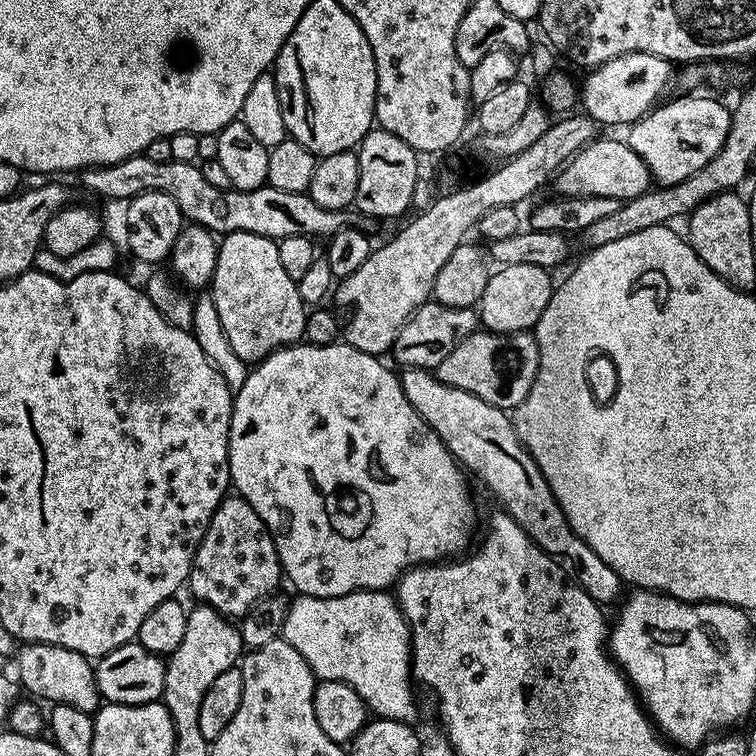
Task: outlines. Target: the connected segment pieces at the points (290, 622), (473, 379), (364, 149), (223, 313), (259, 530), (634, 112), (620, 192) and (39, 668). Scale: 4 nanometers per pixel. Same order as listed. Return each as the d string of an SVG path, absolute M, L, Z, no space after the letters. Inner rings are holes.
M385 590L382 592L351 592L330 598L297 595L295 599L296 601L293 599L288 605L282 636L283 639L290 642L290 646L294 646L294 650L298 650L298 654L302 654L302 658L306 658L312 675L320 680L337 680L338 682L346 682L346 686L354 686L354 690L358 690L358 694L362 694L369 713L375 714L377 717L385 720L400 720L403 724L412 724L417 719L416 708L412 705L412 688L414 689L411 658L412 637L408 634L408 624L404 621L402 610L396 605L395 595L391 591Z
M477 330L470 338L462 338L434 370L434 374L446 386L458 386L505 410L514 410L530 394L534 378L538 374L538 342L531 331L527 332L490 332Z
M373 127L358 145L358 194L355 211L365 212L368 216L377 216L388 220L391 216L400 216L411 209L414 198L414 186L422 175L418 154L398 134L390 134L384 128Z
M245 232L227 233L216 249L210 295L214 306L218 306L218 319L222 322L222 330L226 330L230 350L234 350L234 354L238 354L238 358L242 358L249 366L259 364L270 353L295 344L303 337L306 303L299 296L297 281L290 278L290 274L286 274L286 269L282 266L277 241L269 236Z
M239 494L225 495L214 510L206 534L192 559L192 568L186 581L187 591L192 591L201 604L209 604L221 616L245 616L262 598L273 595L285 579L284 568L274 546L274 538L258 518L258 510L250 506Z
M631 52L606 62L601 68L591 69L585 76L588 77L579 89L579 103L582 106L584 104L583 111L600 126L630 126L635 120L641 120L645 114L652 111L665 95L663 92L667 90L668 83L671 80L673 83L674 80L674 64L673 61L663 60L654 54Z
M597 138L578 154L574 154L556 173L555 184L560 196L597 196L623 202L630 198L638 198L638 194L649 191L654 181L646 162L642 162L642 158L634 154L634 150L627 142L623 139Z
M24 644L17 651L14 663L20 675L16 675L19 683L29 697L48 700L52 704L69 704L89 714L101 707L102 697L96 685L96 669L89 657L57 644Z

